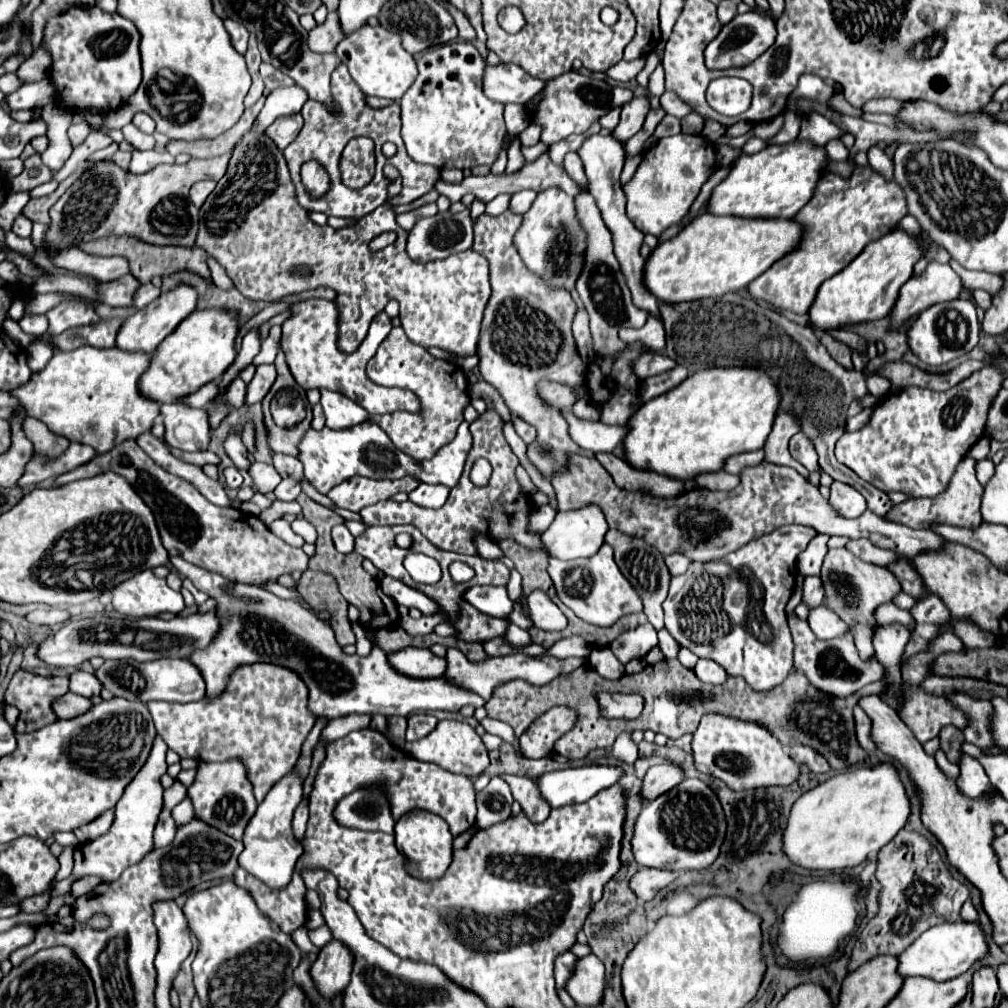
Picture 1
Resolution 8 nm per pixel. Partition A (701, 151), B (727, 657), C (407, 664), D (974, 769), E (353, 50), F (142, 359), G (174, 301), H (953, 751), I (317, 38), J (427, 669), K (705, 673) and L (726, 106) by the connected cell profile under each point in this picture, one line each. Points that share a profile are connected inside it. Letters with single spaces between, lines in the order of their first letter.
A
B
C J
D
E
F
G
H
I
K
L

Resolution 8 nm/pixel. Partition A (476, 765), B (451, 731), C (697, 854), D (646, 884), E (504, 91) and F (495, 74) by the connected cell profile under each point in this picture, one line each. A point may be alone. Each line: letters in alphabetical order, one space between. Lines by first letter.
A B
C
D
E F

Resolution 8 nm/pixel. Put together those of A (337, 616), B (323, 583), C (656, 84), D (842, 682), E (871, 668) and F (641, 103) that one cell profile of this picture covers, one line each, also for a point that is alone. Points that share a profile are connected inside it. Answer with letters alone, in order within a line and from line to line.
A B
C
D E
F

